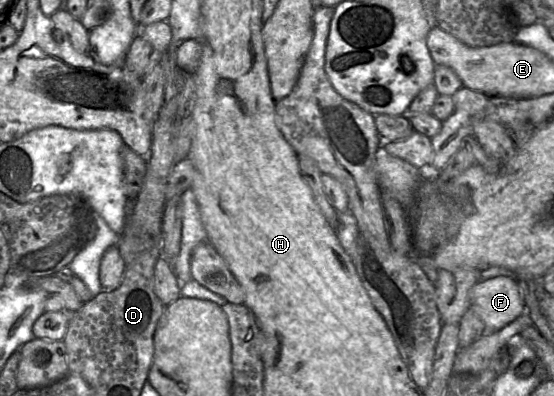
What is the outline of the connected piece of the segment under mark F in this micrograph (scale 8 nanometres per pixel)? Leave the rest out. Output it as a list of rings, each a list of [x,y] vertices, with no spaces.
[[[510,276],[479,280],[470,291],[470,307],[483,320],[484,334],[490,334],[526,312],[525,294]]]

